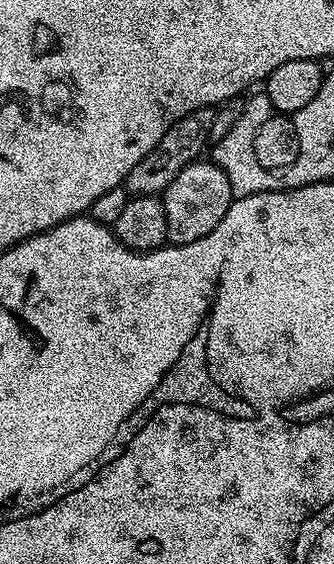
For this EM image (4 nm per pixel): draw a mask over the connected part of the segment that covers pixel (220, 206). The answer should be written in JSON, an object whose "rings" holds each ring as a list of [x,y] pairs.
{"rings":[[[197,161],[186,165],[174,181],[162,192],[166,209],[166,237],[172,245],[186,245],[206,237],[226,217],[226,209],[230,209],[233,201],[230,189],[230,177],[226,177],[223,169],[214,161]]]}

